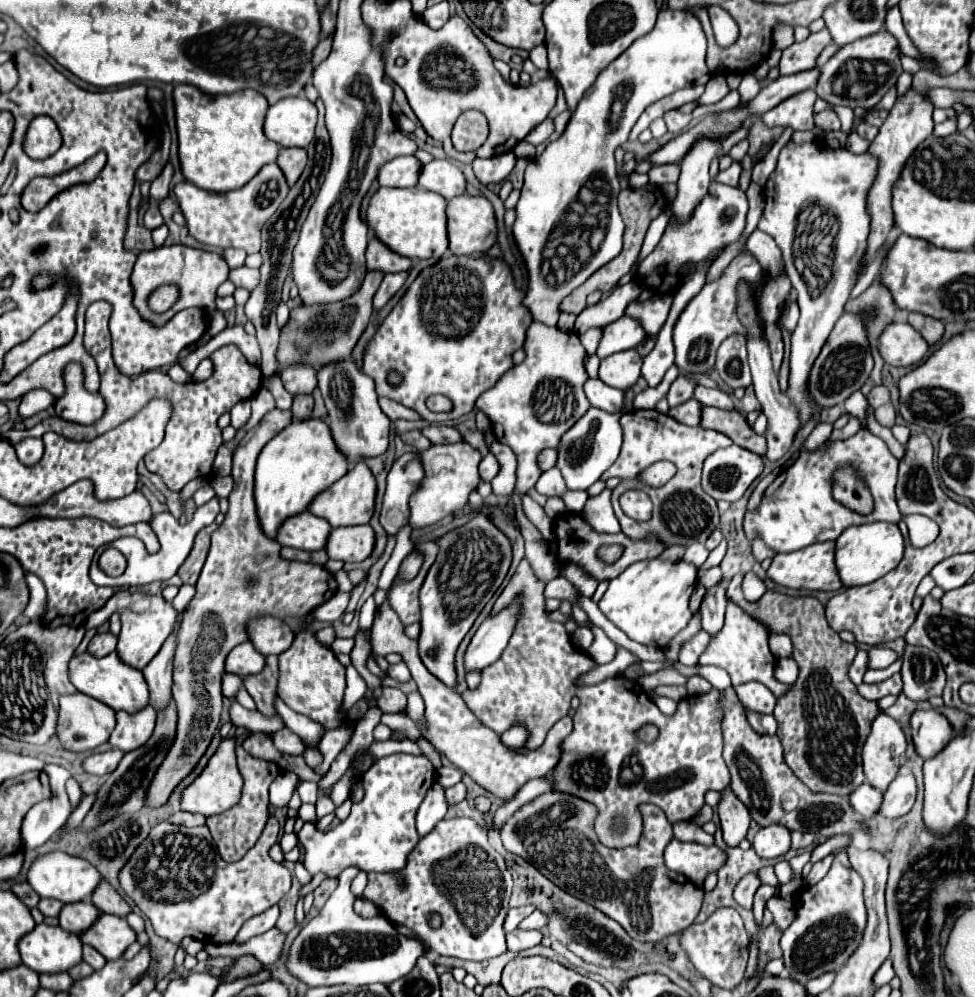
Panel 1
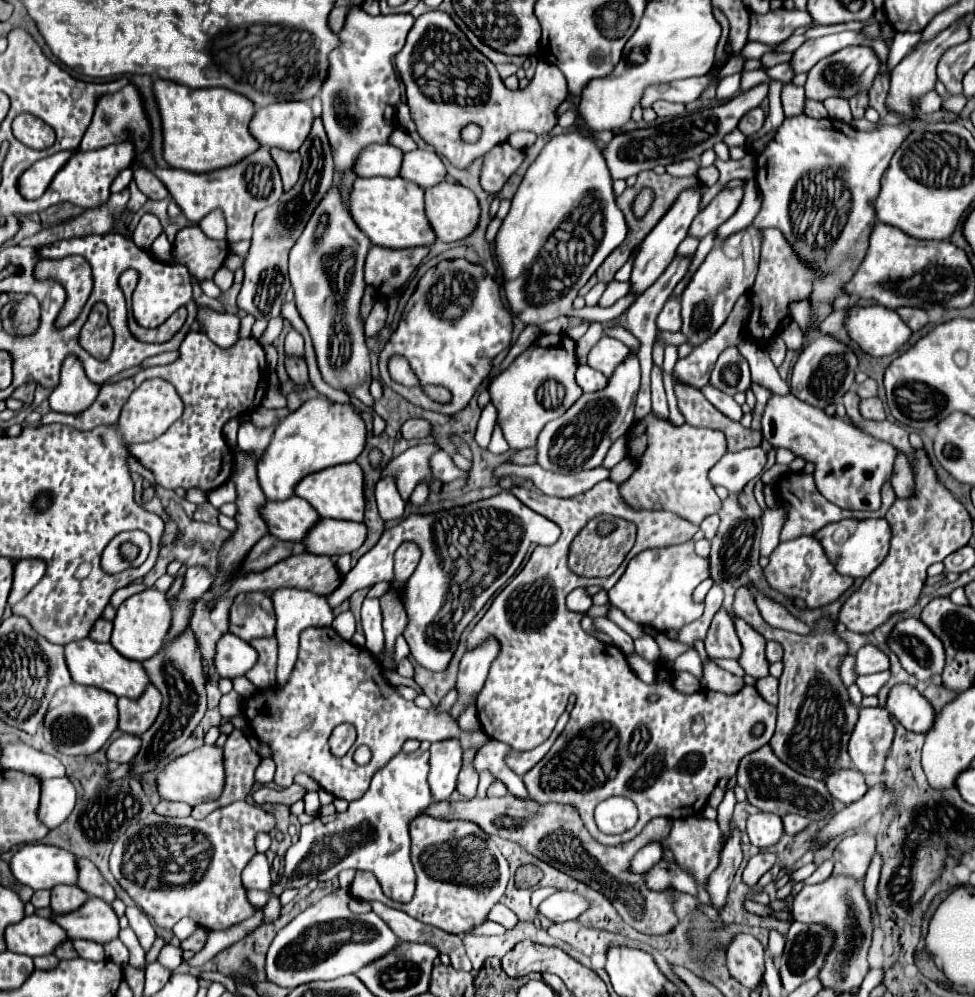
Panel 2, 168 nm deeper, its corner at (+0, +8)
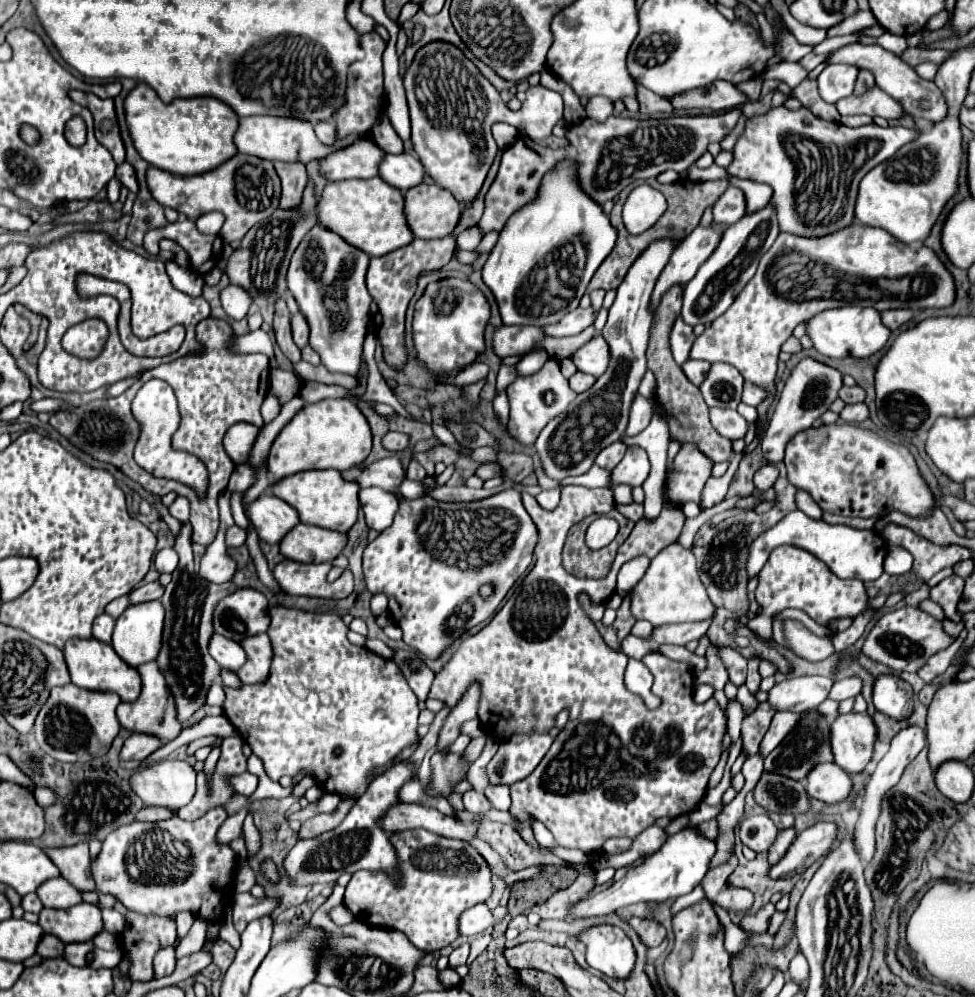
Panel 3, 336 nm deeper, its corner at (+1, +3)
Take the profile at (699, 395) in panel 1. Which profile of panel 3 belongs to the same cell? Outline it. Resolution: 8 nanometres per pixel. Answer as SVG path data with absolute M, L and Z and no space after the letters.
M710 408L710 422L714 430L728 438L738 440L744 438L748 432L748 422L736 412L736 410L724 410L724 408Z

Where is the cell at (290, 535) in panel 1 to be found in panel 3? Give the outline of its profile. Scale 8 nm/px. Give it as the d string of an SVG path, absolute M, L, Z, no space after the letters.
M260 494L246 506L246 514L258 538L268 544L278 544L282 536L286 536L286 532L290 532L300 522L298 512L272 494Z

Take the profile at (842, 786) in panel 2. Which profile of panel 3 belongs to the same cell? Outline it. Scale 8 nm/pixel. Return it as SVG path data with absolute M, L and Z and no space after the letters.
M834 762L818 764L810 770L810 776L806 776L806 792L826 804L842 802L848 796L850 788L850 776Z

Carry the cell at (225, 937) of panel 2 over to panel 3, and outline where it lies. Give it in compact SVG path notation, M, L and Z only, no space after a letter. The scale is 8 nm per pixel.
M168 946L158 950L154 957L153 968L155 978L170 975L175 969L175 947Z

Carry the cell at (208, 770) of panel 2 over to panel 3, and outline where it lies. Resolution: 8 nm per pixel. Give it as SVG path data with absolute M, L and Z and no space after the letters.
M160 760L130 776L130 786L144 806L182 808L196 792L196 772L186 760Z

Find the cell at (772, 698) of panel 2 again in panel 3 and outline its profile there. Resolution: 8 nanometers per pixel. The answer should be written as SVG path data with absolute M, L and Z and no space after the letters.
M802 676L802 678L788 678L776 684L768 692L768 702L776 710L788 712L804 712L808 708L816 708L820 702L828 698L832 688L832 680L824 676Z

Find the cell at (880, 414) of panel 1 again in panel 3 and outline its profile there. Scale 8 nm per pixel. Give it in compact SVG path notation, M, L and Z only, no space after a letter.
M860 402L860 404L850 404L850 406L846 406L846 408L840 412L840 418L842 418L844 422L858 424L858 422L862 422L862 420L868 418L868 408L866 408L864 402Z

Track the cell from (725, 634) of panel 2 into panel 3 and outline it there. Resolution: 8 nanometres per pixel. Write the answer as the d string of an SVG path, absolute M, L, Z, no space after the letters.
M720 648L720 658L726 664L726 670L730 674L730 682L734 686L742 686L746 682L746 658L742 658L732 648Z

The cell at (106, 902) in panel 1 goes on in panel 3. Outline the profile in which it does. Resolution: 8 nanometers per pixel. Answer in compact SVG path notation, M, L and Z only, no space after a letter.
M74 844L72 848L42 848L42 850L58 866L60 876L66 878L76 890L80 892L94 890L88 844Z

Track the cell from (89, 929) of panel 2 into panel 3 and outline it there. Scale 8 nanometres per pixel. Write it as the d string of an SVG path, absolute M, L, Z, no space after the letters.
M88 902L70 906L66 910L44 908L38 916L38 924L42 926L42 930L54 934L64 944L92 940L102 930L100 908Z

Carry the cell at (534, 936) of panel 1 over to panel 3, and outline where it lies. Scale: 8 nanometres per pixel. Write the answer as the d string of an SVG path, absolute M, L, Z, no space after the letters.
M476 904L474 908L468 908L458 918L458 932L460 934L478 934L488 930L494 924L494 916L486 904Z

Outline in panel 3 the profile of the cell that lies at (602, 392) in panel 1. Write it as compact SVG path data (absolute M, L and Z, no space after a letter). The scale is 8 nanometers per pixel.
M576 372L576 374L570 378L570 388L572 388L574 392L586 392L594 382L596 382L594 376L584 374L584 372Z

